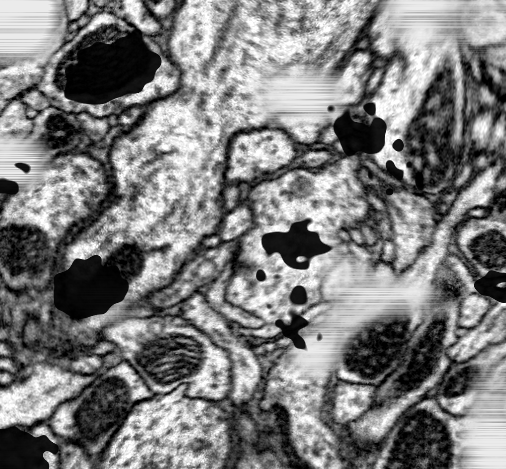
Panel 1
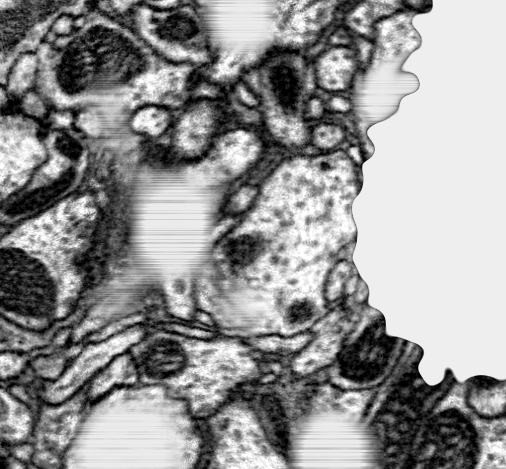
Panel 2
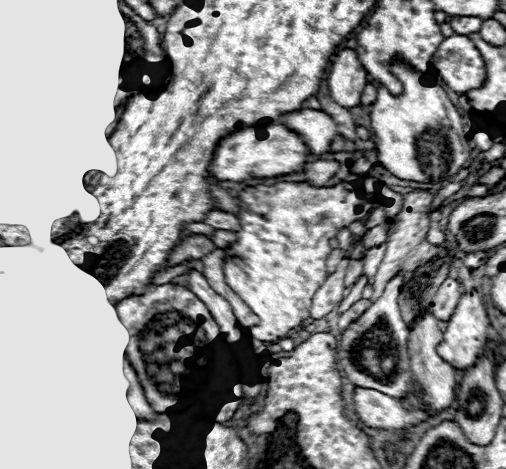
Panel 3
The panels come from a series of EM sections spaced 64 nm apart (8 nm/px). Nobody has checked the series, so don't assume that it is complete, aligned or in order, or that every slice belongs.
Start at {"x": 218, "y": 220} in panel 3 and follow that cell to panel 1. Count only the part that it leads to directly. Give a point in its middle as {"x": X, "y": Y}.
{"x": 241, "y": 220}

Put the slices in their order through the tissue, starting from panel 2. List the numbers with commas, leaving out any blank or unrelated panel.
2, 1, 3

